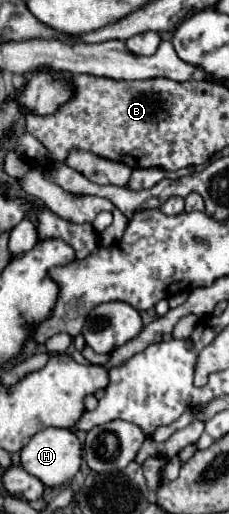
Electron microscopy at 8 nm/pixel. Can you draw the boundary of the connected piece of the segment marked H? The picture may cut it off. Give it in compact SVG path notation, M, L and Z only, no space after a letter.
M47 427L21 449L21 467L37 477L45 487L59 487L69 483L81 465L81 443L77 435L71 429L59 429L59 427Z

